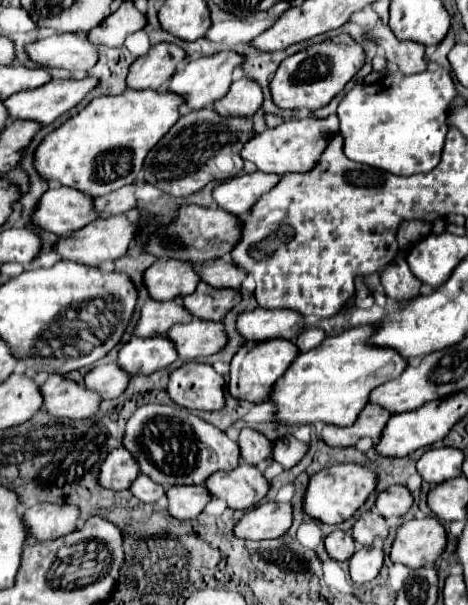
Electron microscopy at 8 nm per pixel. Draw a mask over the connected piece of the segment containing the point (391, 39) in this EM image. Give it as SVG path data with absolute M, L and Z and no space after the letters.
M377 20L377 24L367 30L367 38L373 42L377 42L379 38L379 44L385 50L387 62L397 64L401 74L417 74L419 70L427 70L425 48L419 46L417 42L397 40L391 28L385 26L381 20Z

